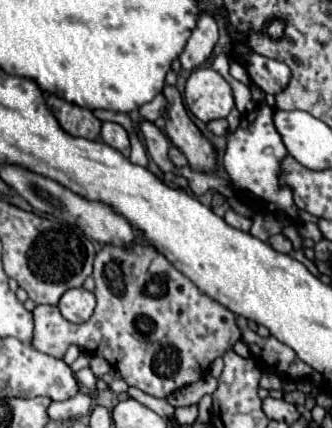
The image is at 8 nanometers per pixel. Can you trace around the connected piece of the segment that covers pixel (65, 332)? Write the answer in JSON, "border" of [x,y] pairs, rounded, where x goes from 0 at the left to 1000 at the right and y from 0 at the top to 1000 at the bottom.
{"border":[[[407,542],[407,561],[389,575],[310,570],[304,589],[286,603],[280,650],[292,715],[268,752],[214,757],[184,738],[172,715],[111,715],[99,729],[99,813],[160,836],[190,836],[202,813],[214,804],[232,804],[250,822],[274,832],[310,832],[346,864],[364,869],[370,888],[389,902],[425,907],[431,916],[473,930],[503,930],[527,911],[545,911],[563,897],[605,888],[623,874],[636,846],[678,818],[696,818],[702,804],[726,794],[726,766],[708,752],[708,734],[611,687],[557,640],[521,626],[521,617],[509,617],[509,607],[479,593],[431,556],[425,542]]]}

